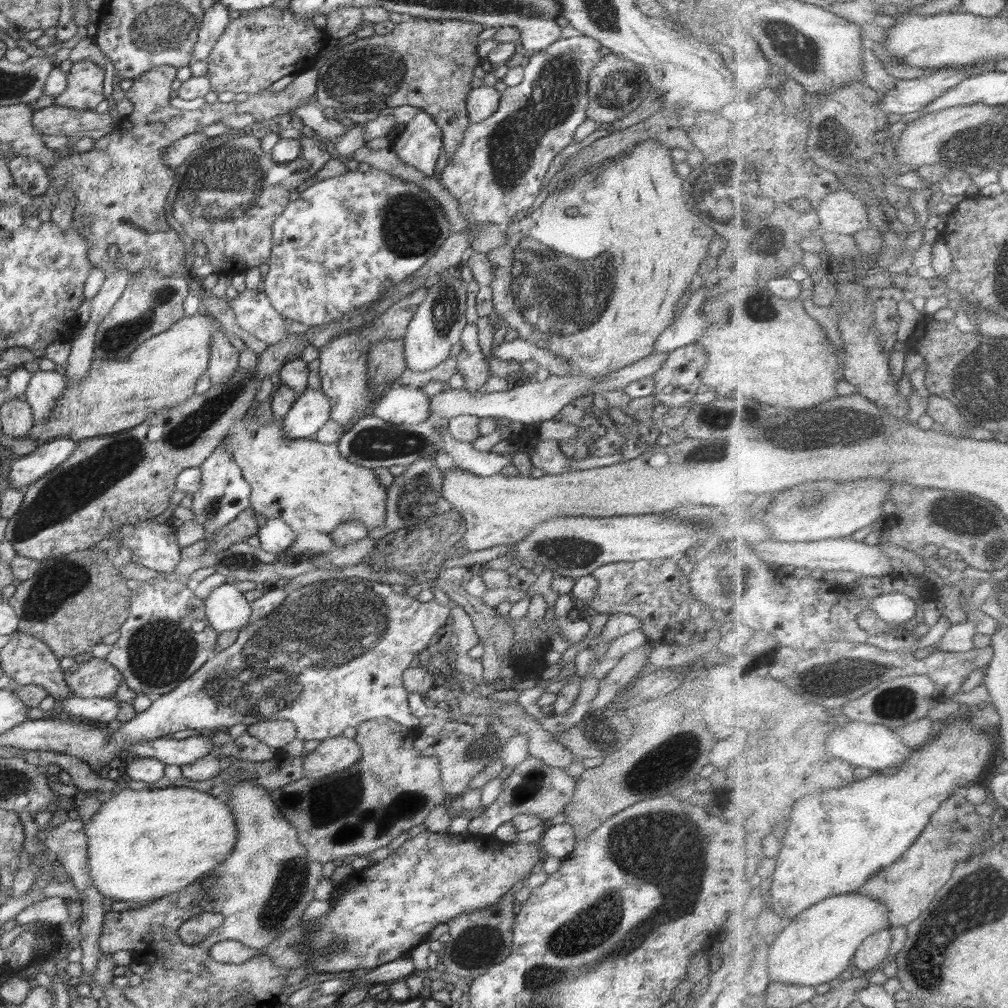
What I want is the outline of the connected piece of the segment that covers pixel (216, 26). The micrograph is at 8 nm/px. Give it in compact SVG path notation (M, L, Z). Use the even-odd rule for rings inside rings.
M218 2L205 11L200 29L198 29L198 41L196 41L194 49L192 49L192 59L194 61L207 60L210 51L218 41L218 37L231 21L228 16L229 11L227 7Z

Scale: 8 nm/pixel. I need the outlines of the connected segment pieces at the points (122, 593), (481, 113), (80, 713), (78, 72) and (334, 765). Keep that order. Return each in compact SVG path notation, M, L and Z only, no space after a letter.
M97 548L41 560L40 567L34 576L15 586L14 595L5 600L18 615L17 630L44 641L60 659L86 652L90 646L102 643L106 634L120 630L130 613L132 592L126 585L127 579L120 574L119 569L116 569L111 561L109 551Z
M483 84L471 88L466 95L469 123L476 123L492 116L499 107L501 93L495 87Z
M74 697L74 698L63 698L63 700L56 702L61 702L61 710L65 713L68 713L70 717L78 717L81 718L82 720L87 720L88 722L93 722L94 724L100 724L100 725L107 725L111 721L115 720L116 716L118 716L121 709L121 704L119 704L117 700L108 700L102 698Z
M92 60L75 62L66 75L66 90L55 97L54 104L64 108L94 111L98 103L105 99L102 89L104 72Z
M343 735L321 742L314 752L304 755L305 778L317 780L353 766L362 757L361 747Z

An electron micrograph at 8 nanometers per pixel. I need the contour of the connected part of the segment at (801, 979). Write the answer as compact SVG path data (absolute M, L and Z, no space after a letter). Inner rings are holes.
M841 894L826 898L800 914L790 928L782 928L778 937L773 938L764 954L770 964L771 980L776 983L800 984L817 987L831 984L850 968L866 939L891 927L892 914L886 902L860 894Z

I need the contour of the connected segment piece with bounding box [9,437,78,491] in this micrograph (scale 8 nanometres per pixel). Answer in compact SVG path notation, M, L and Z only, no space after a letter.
M68 437L57 438L46 444L37 445L36 449L27 455L13 458L12 465L10 465L9 484L11 489L24 490L36 480L41 479L42 476L55 470L59 464L62 464L68 456L74 452L74 448L78 446L78 441L72 440Z

